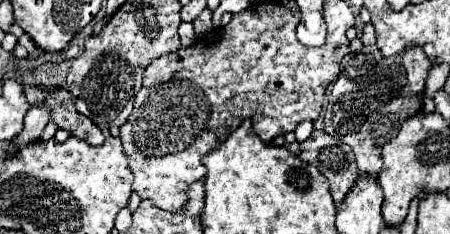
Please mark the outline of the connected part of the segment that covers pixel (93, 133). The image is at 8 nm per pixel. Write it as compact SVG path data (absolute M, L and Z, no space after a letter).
M25 86L23 92L31 106L37 106L37 102L49 104L49 122L57 124L61 130L67 130L71 136L81 138L91 146L101 146L105 140L103 132L87 116L75 110L71 94L65 88L49 90L41 86Z

